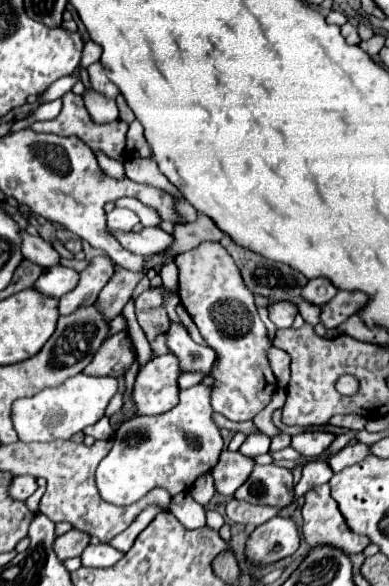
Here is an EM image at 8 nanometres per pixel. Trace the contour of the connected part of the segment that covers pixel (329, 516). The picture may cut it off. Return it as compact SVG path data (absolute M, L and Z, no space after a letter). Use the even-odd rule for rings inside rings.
M329 485L313 487L305 493L305 505L303 505L303 537L309 543L309 547L315 545L333 545L343 549L345 553L361 553L371 541L369 537L353 533L337 503L331 497Z

